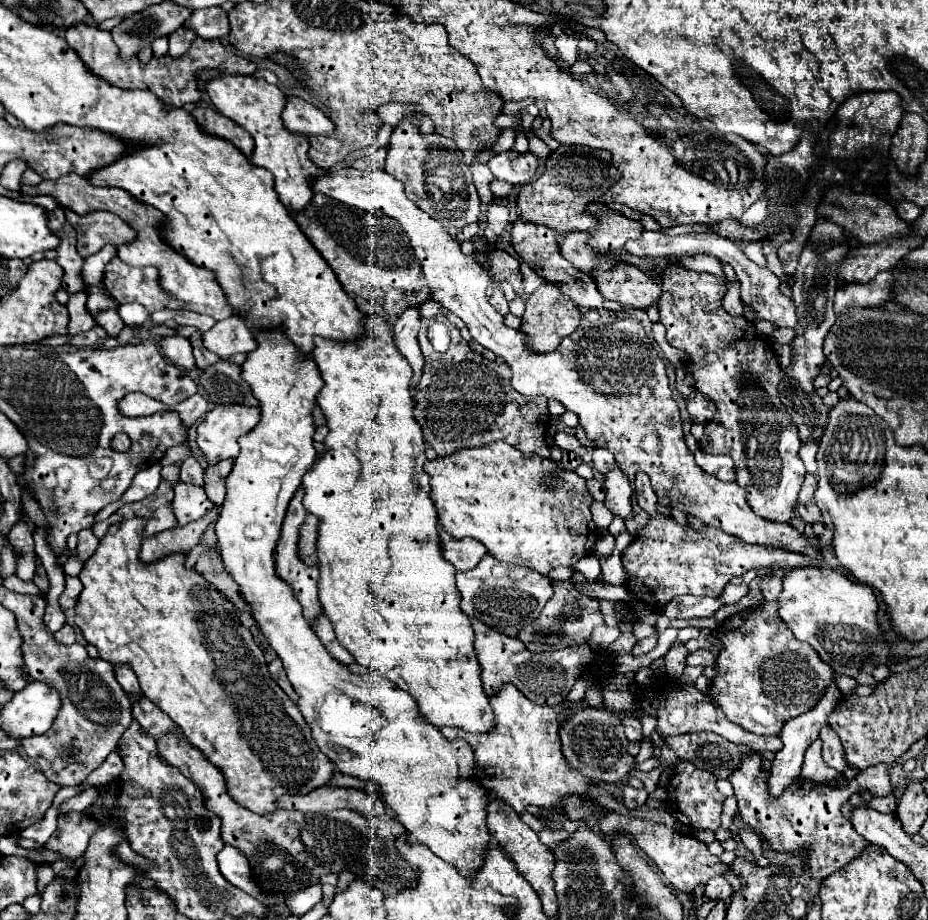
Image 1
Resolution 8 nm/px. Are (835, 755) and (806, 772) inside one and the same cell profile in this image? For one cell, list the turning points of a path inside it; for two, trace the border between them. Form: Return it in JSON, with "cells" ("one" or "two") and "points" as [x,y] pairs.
{"cells":"two","points":[[821,740],[823,760],[831,768],[834,768],[835,770],[838,770],[839,772],[843,773]]}

